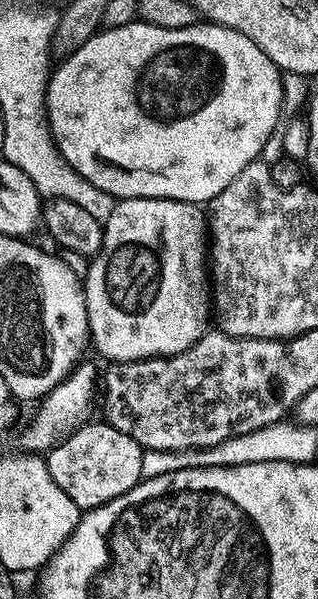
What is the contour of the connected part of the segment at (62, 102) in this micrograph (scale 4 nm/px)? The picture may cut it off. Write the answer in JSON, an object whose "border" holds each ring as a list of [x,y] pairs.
{"border":[[[133,22],[124,27],[109,27],[94,34],[72,56],[66,58],[57,71],[50,72],[47,81],[47,116],[51,135],[67,161],[87,181],[97,185],[116,200],[125,199],[176,199],[186,203],[210,204],[212,199],[245,169],[262,156],[263,146],[280,126],[279,114],[285,109],[282,87],[283,76],[279,67],[261,48],[241,33],[215,23],[200,22],[185,29],[161,29],[157,25]]]}

